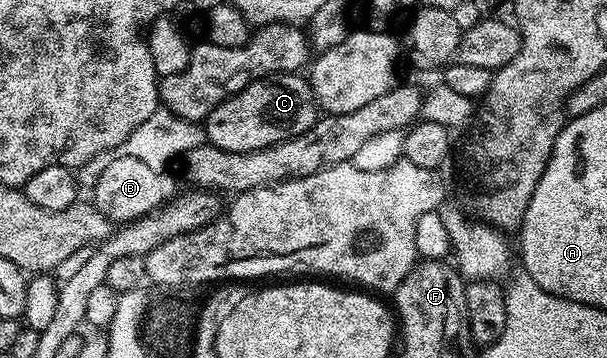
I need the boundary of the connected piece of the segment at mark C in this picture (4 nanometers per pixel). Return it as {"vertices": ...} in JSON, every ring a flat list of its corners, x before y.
{"vertices":[[301,73,272,74,269,78,258,78,220,103,204,119,204,138,209,145,224,152,243,154,300,136,308,132,319,117,320,107,314,100,309,81]]}

